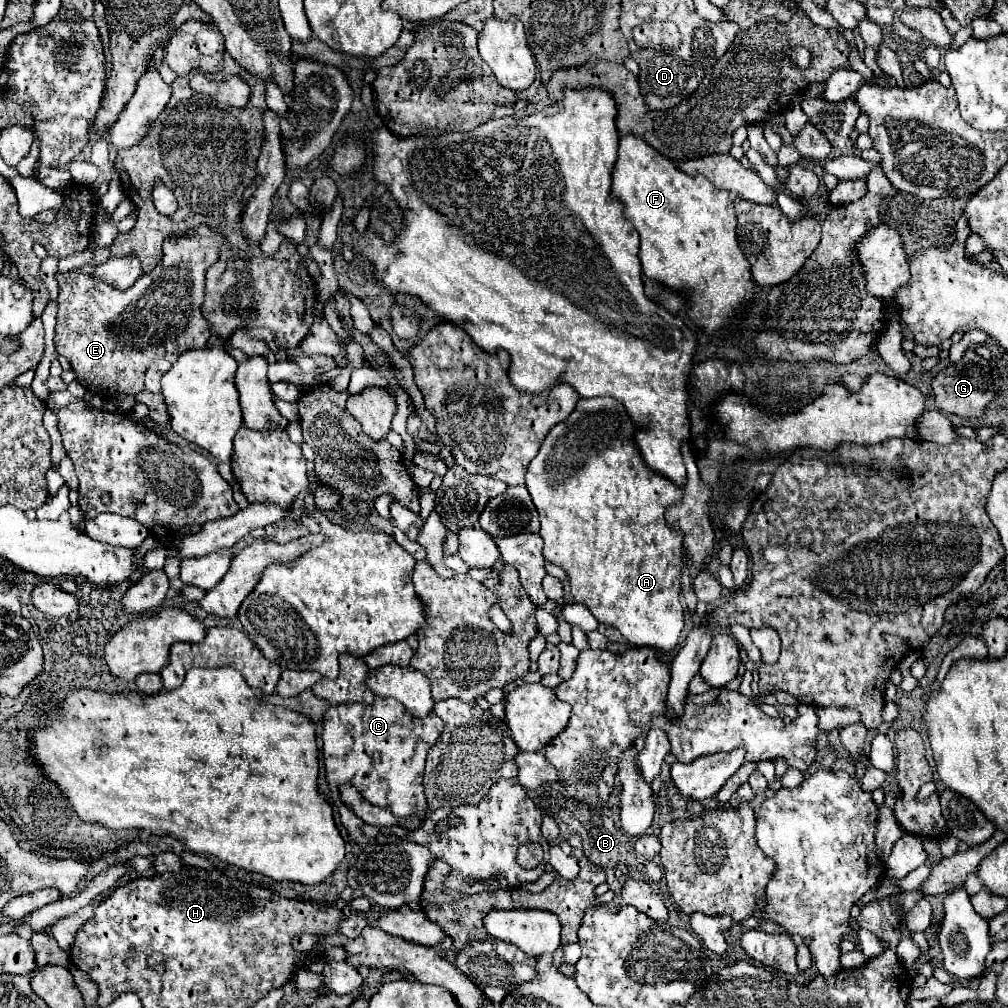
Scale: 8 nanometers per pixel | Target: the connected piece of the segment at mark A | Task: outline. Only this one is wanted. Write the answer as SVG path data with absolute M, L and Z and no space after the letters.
M602 396L602 398L580 398L574 412L568 416L568 420L556 424L538 456L530 462L530 468L526 472L526 488L532 496L532 502L536 504L536 510L540 514L540 536L544 540L544 558L550 560L552 564L560 566L568 578L570 578L570 586L572 586L572 598L574 602L580 602L580 604L586 604L586 608L594 614L594 618L600 622L600 624L606 624L606 626L612 626L616 628L630 644L634 646L648 646L648 648L654 648L654 650L660 650L664 654L672 652L674 646L678 644L680 640L680 632L682 632L682 626L684 626L684 610L682 610L682 604L680 604L680 566L682 566L682 532L674 526L674 524L668 524L666 518L664 518L664 512L670 504L678 504L678 500L682 500L682 488L668 480L666 476L654 472L652 468L646 466L646 462L642 460L640 456L640 450L636 448L636 442L634 442L634 432L636 432L636 426L634 422L630 420L630 414L626 412L624 404L612 396Z

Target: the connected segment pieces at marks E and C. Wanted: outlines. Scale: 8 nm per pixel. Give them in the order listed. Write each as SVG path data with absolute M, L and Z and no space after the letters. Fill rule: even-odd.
M196 226L180 236L168 236L164 240L164 258L150 274L138 278L138 282L118 292L110 284L84 272L58 274L58 322L54 344L60 356L64 356L78 376L78 382L92 394L112 400L118 392L136 396L144 390L144 372L150 362L158 358L168 358L176 362L182 350L190 350L208 340L208 324L202 318L200 306L204 300L204 274L218 260L218 248L222 244L222 234L212 232L206 226Z
M376 698L374 704L338 704L330 706L324 712L322 718L322 756L324 756L324 768L326 768L326 782L332 792L332 784L356 784L360 794L370 802L380 808L392 810L394 816L406 818L410 814L418 814L426 810L426 796L422 788L422 774L424 774L424 762L428 750L436 744L444 724L436 714L430 714L426 718L412 718L404 706L396 700L386 700L386 698Z

